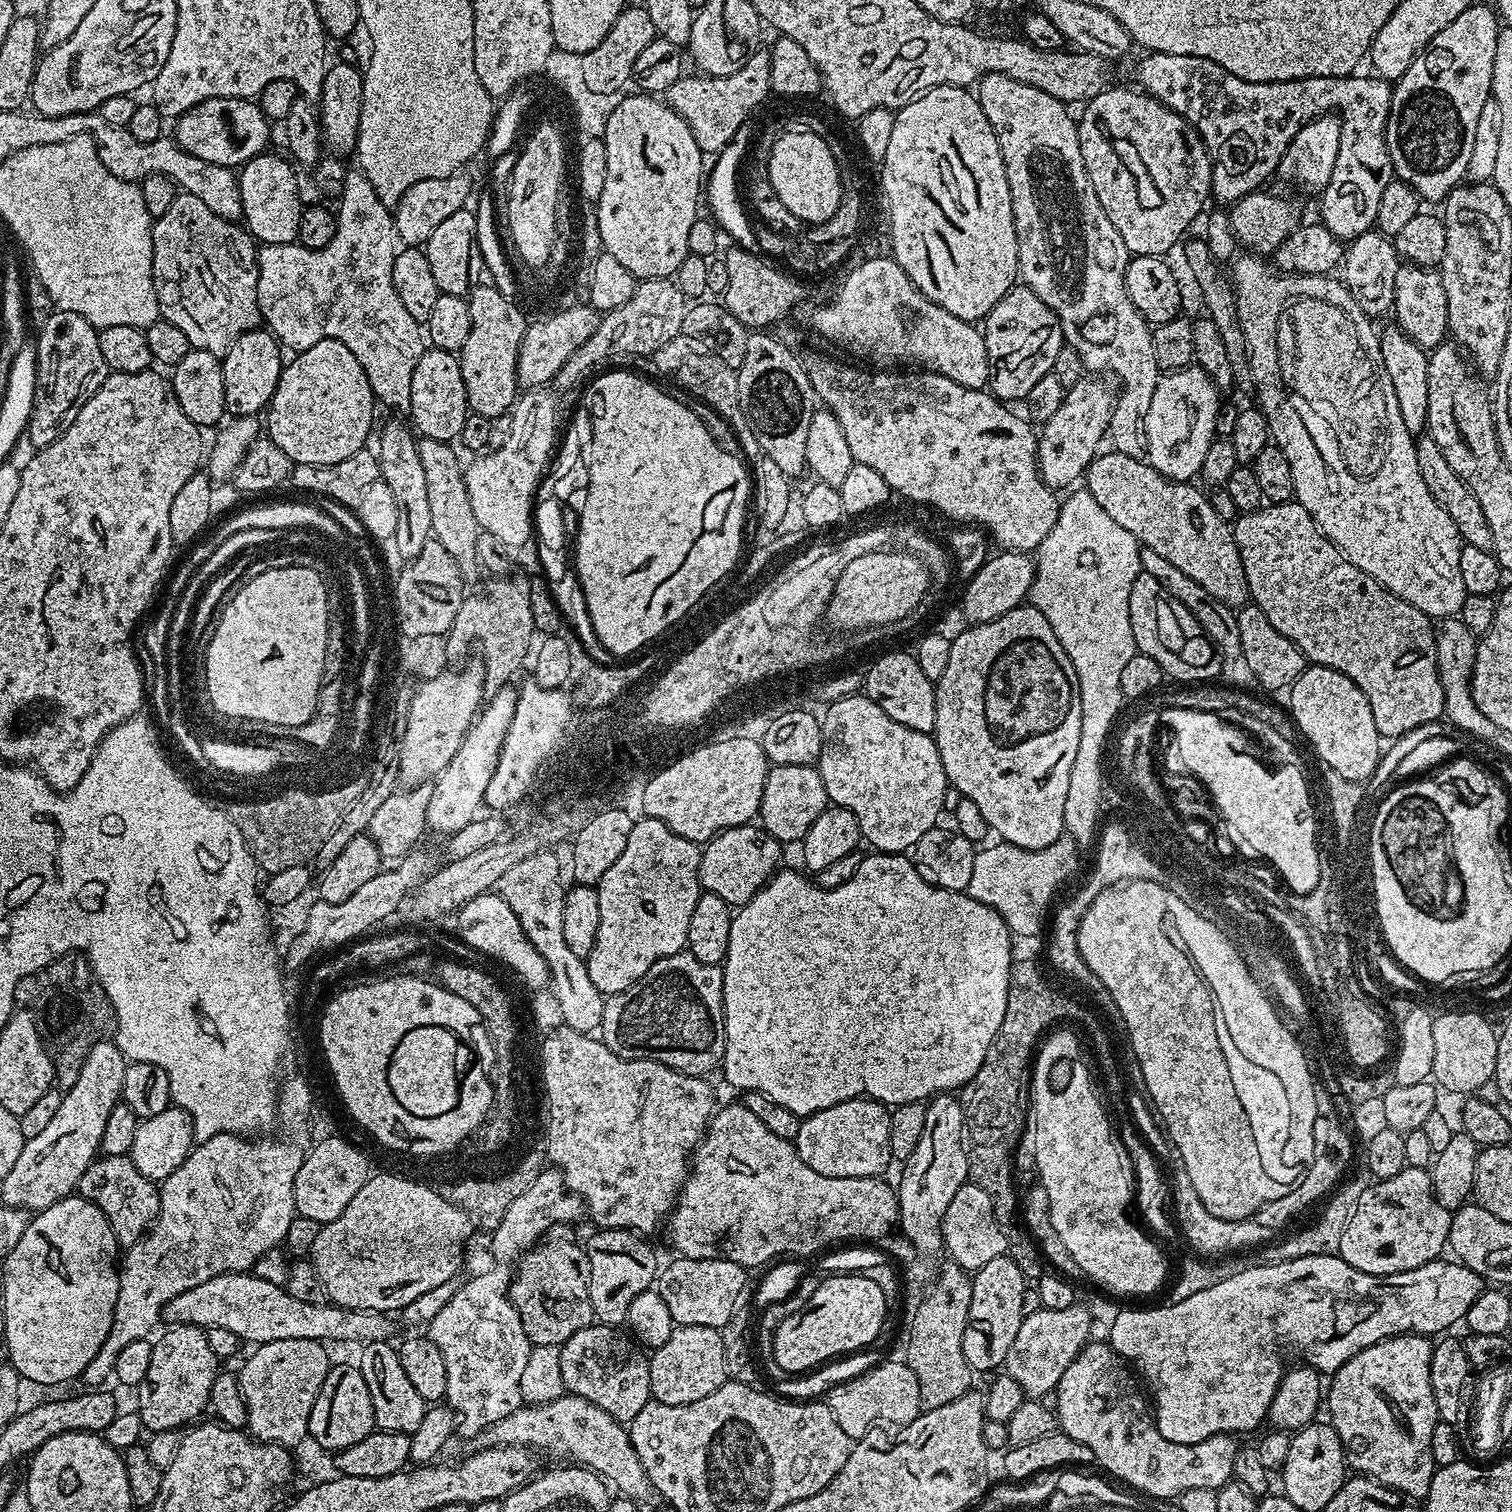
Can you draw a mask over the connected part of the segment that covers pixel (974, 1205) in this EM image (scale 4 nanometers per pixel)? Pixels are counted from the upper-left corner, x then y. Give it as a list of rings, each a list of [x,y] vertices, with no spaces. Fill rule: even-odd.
[[[971,1182],[963,1184],[958,1194],[950,1198],[946,1218],[940,1223],[940,1234],[942,1248],[952,1255],[949,1256],[951,1263],[969,1274],[975,1274],[982,1266],[986,1266],[986,1262],[994,1262],[994,1258],[1008,1251],[1008,1243],[996,1217],[994,1202],[990,1202],[990,1194],[986,1194],[982,1186]]]

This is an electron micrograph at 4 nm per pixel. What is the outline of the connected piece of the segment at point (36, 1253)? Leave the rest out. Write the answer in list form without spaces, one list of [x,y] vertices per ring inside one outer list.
[[[79,1194],[64,1197],[54,1202],[49,1208],[41,1208],[29,1219],[26,1226],[26,1234],[18,1238],[18,1246],[10,1250],[10,1254],[3,1257],[4,1264],[4,1344],[8,1347],[7,1358],[17,1374],[25,1381],[32,1384],[64,1384],[67,1380],[83,1377],[86,1366],[90,1366],[90,1358],[102,1350],[102,1342],[110,1334],[110,1326],[114,1322],[114,1302],[118,1298],[118,1286],[120,1278],[118,1275],[118,1245],[116,1235],[102,1210],[94,1202],[85,1200]]]

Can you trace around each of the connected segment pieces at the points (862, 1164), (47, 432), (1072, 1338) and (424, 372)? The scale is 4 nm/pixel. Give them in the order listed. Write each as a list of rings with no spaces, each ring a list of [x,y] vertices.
[[[861,1098],[838,1102],[838,1106],[830,1106],[826,1110],[818,1110],[814,1114],[803,1117],[794,1143],[802,1162],[806,1162],[810,1170],[818,1170],[818,1174],[826,1174],[826,1178],[879,1177],[883,1173],[880,1171],[887,1164],[893,1163],[890,1150],[890,1112],[878,1100]]]
[[[53,311],[49,319],[38,328],[38,334],[40,337],[34,340],[34,402],[26,418],[26,436],[28,432],[28,440],[33,444],[31,447],[36,450],[50,446],[50,442],[58,442],[58,438],[70,430],[82,406],[90,402],[102,382],[106,382],[110,371],[106,366],[106,358],[102,358],[100,333],[93,324],[86,322],[86,318],[82,318],[82,314]]]
[[[1071,1304],[1066,1310],[1040,1308],[1036,1313],[1025,1316],[1022,1326],[1018,1326],[1018,1334],[1014,1334],[1010,1354],[1006,1354],[1002,1368],[1006,1375],[1018,1382],[1018,1386],[1022,1386],[1025,1397],[1040,1398],[1047,1392],[1055,1392],[1057,1382],[1062,1374],[1066,1374],[1066,1366],[1070,1366],[1076,1355],[1090,1343],[1091,1336],[1088,1335],[1092,1332],[1092,1316],[1082,1304]]]
[[[425,347],[411,378],[410,410],[411,427],[423,439],[452,442],[459,437],[470,409],[466,398],[466,382],[462,382],[460,357],[457,353]]]

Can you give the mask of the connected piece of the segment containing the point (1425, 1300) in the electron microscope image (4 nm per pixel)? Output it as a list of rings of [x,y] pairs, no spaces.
[[[1340,1255],[1334,1256],[1307,1256],[1293,1260],[1280,1260],[1276,1264],[1253,1264],[1251,1268],[1243,1268],[1238,1274],[1226,1278],[1226,1282],[1218,1282],[1218,1286],[1210,1286],[1199,1294],[1190,1294],[1190,1298],[1182,1298],[1182,1302],[1165,1303],[1165,1308],[1128,1308],[1120,1312],[1112,1320],[1108,1328],[1107,1343],[1111,1344],[1124,1360],[1134,1365],[1137,1373],[1144,1372],[1146,1379],[1152,1383],[1152,1392],[1156,1395],[1154,1400],[1154,1419],[1156,1428],[1166,1438],[1175,1444],[1197,1444],[1211,1436],[1226,1436],[1252,1432],[1260,1423],[1269,1419],[1272,1410],[1272,1399],[1278,1390],[1280,1380],[1286,1371],[1286,1363],[1280,1357],[1283,1348],[1289,1348],[1296,1356],[1301,1356],[1303,1363],[1309,1368],[1315,1368],[1321,1374],[1331,1374],[1338,1371],[1344,1363],[1354,1354],[1364,1348],[1374,1346],[1380,1340],[1387,1340],[1390,1336],[1403,1336],[1405,1334],[1444,1334],[1451,1324],[1459,1325],[1464,1319],[1466,1310],[1479,1298],[1482,1291],[1482,1281],[1478,1274],[1474,1274],[1465,1264],[1453,1262],[1451,1259],[1437,1258],[1418,1266],[1414,1270],[1406,1270],[1389,1276],[1375,1276],[1366,1274],[1362,1270],[1354,1270]]]

